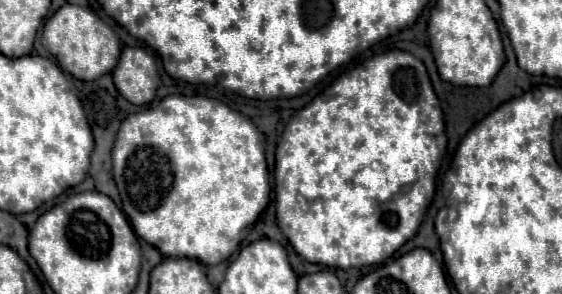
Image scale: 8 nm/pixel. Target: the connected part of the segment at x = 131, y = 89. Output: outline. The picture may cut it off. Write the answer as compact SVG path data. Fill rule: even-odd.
M126 46L114 70L118 92L132 104L148 104L156 96L160 76L154 58L140 46Z

